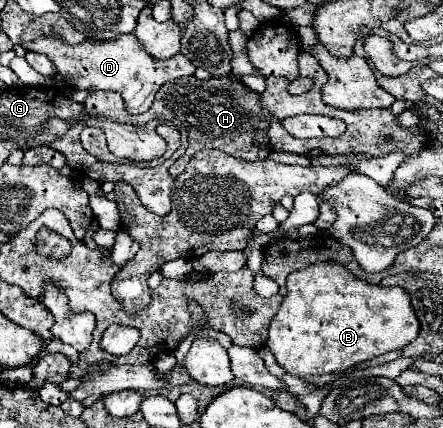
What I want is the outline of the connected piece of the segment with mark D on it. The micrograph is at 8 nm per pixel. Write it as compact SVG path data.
M50 36L50 38L38 38L34 42L26 42L22 46L26 50L36 50L36 52L48 54L52 58L52 62L56 64L58 74L70 78L70 84L76 90L88 88L88 90L120 92L124 96L126 110L130 114L146 112L150 108L150 102L154 100L154 94L160 90L162 84L182 78L182 76L192 76L196 72L192 62L182 54L176 54L166 60L152 58L136 36L120 36L114 42L88 42L86 40L76 46L66 44L58 36Z

